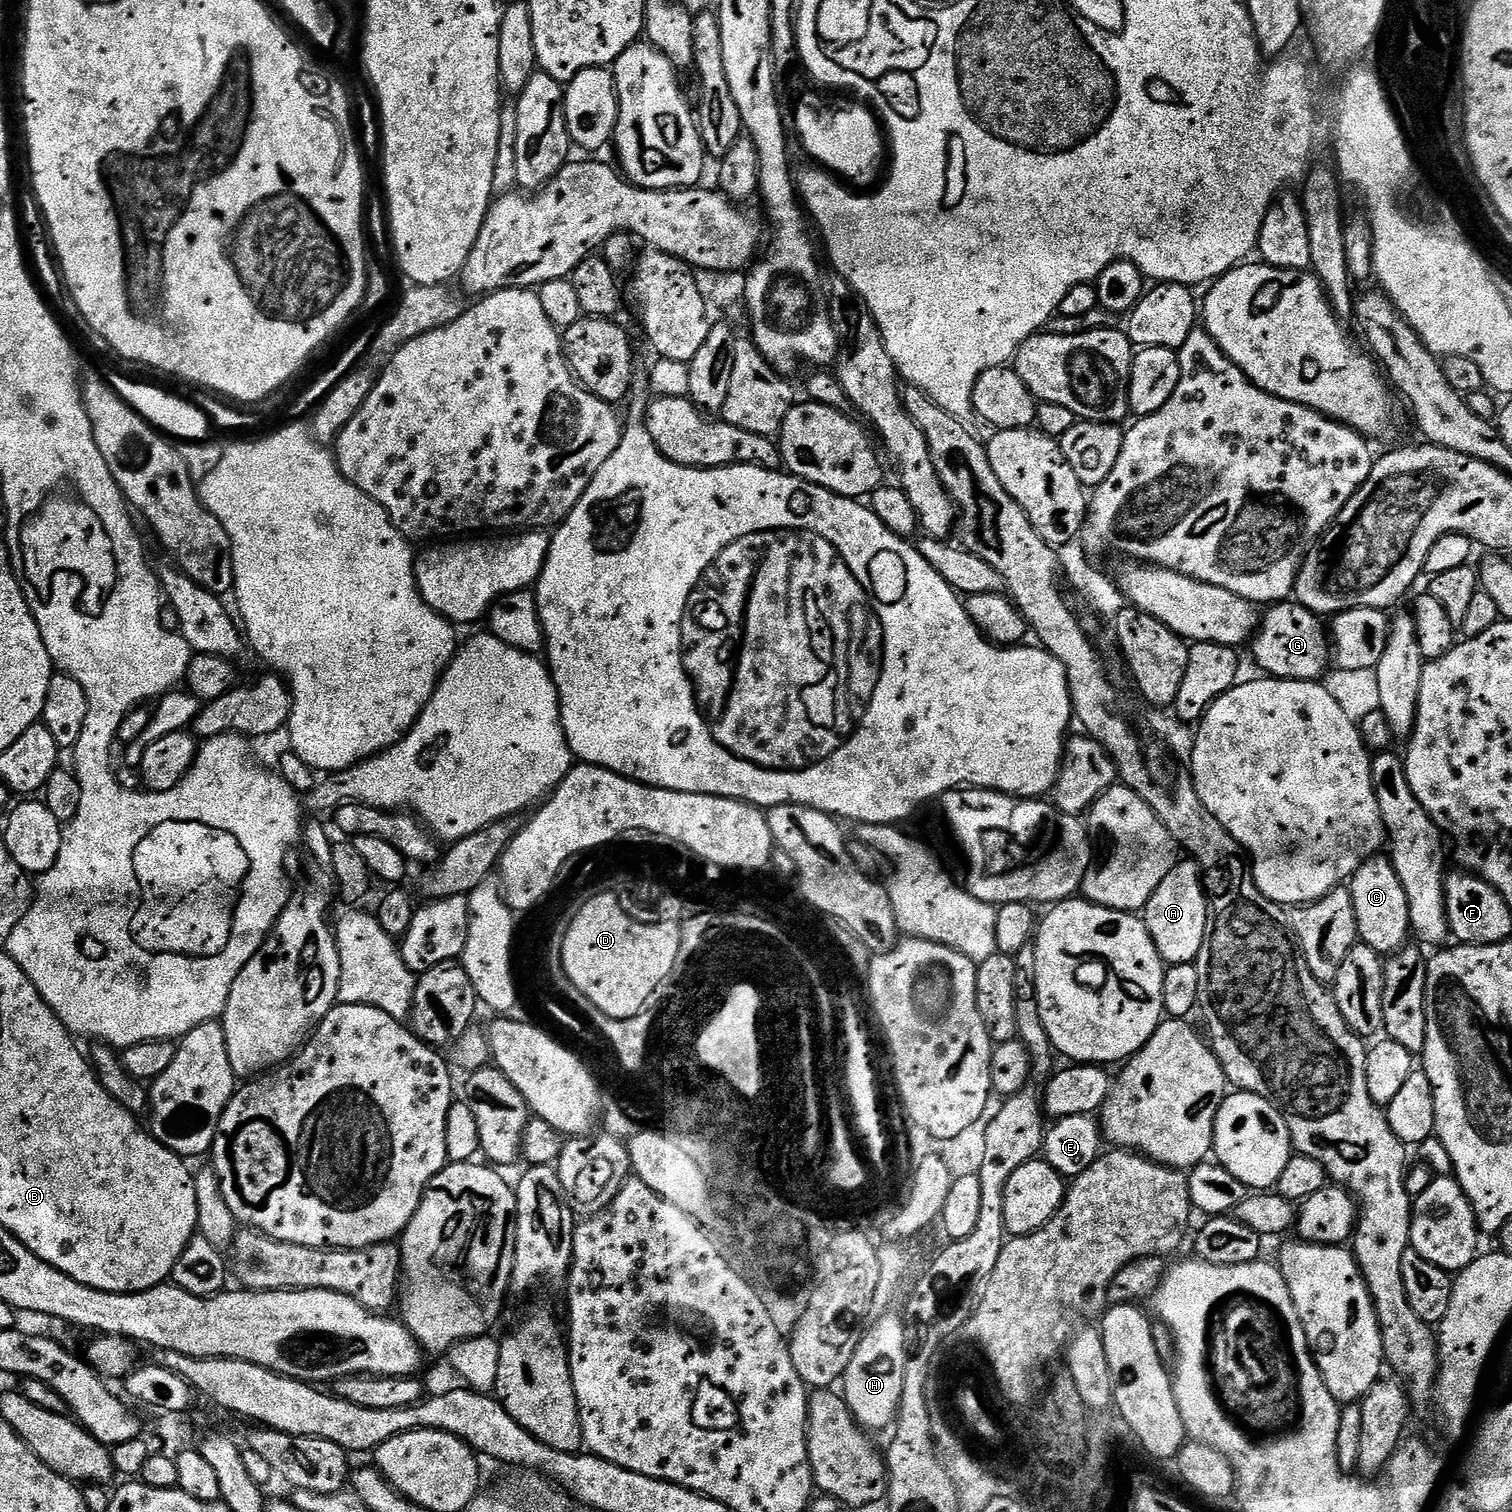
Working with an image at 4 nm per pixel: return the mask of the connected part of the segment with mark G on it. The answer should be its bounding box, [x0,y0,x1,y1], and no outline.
[1250,602,1330,681]

